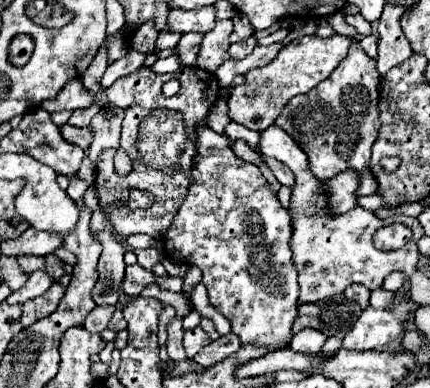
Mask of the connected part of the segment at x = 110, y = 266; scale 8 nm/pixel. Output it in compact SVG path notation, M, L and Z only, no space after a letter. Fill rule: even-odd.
M91 186L85 192L83 202L93 210L91 228L103 244L103 254L99 258L99 280L93 288L93 300L97 306L115 306L119 300L119 290L125 274L125 246L119 242L119 238L115 238L115 234L111 234L111 226L107 218L103 218L103 212L99 210L95 186Z

